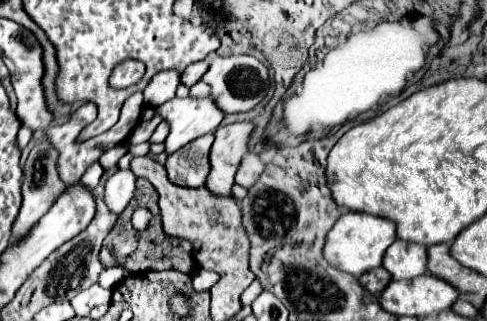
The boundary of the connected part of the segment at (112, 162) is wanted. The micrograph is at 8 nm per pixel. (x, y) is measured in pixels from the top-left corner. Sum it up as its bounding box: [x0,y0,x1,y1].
[99,143,127,169]

